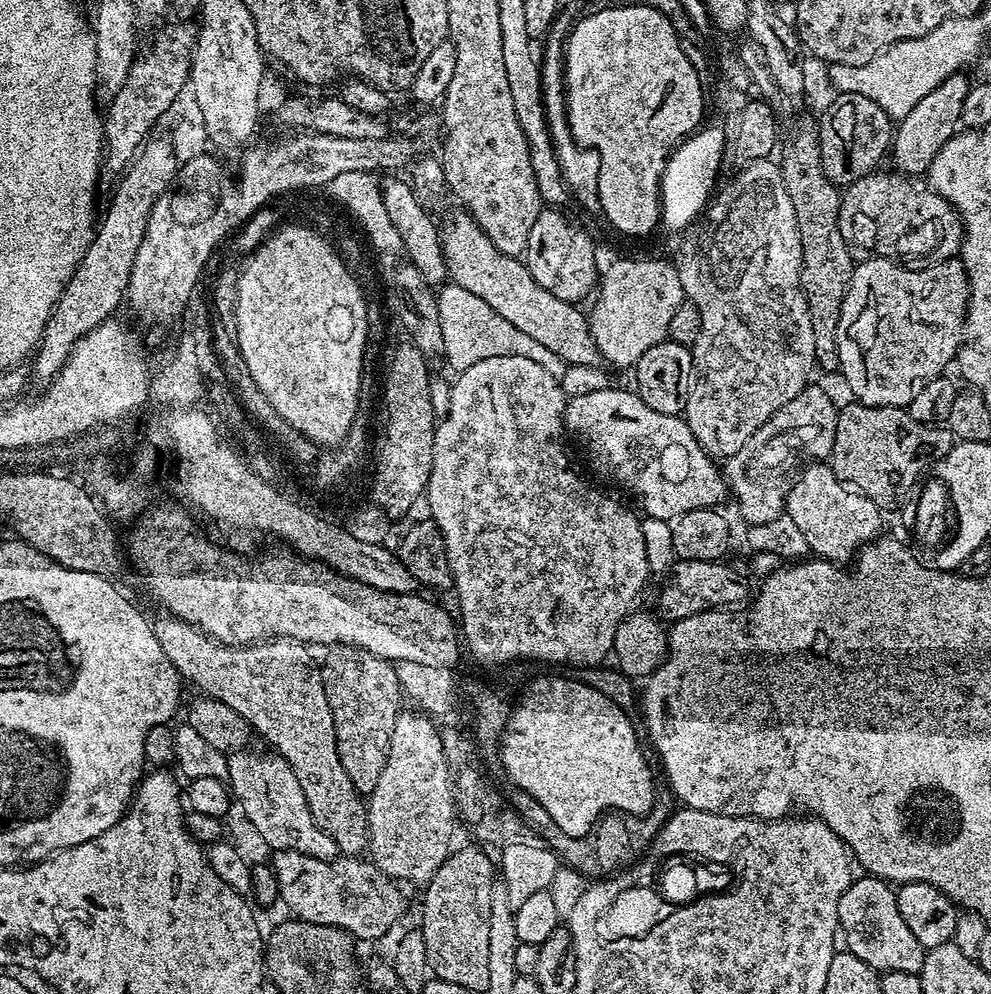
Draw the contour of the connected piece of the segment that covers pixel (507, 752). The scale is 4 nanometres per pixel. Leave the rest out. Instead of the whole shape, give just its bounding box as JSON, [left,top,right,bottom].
[498,676,656,834]

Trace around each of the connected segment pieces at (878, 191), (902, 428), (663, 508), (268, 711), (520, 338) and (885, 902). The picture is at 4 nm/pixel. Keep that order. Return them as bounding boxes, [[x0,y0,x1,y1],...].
[[838,171,964,258],[830,402,954,510],[564,386,727,522],[152,614,368,856],[437,283,567,379],[838,874,926,973]]

